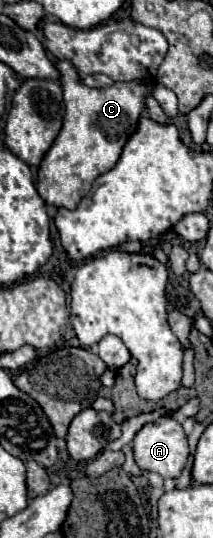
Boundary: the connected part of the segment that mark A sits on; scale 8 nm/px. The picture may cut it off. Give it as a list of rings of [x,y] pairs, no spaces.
[[[163,416],[157,422],[145,424],[133,438],[133,454],[135,454],[135,462],[141,470],[147,472],[157,472],[163,478],[177,478],[181,474],[181,470],[187,464],[189,458],[189,446],[187,446],[187,436],[181,428],[181,424],[171,418],[171,416]]]

